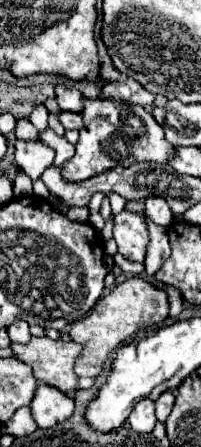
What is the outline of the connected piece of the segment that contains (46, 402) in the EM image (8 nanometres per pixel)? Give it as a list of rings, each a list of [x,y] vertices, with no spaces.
[[[38,384],[36,398],[30,402],[30,410],[38,428],[52,428],[72,416],[74,400],[48,384]]]

